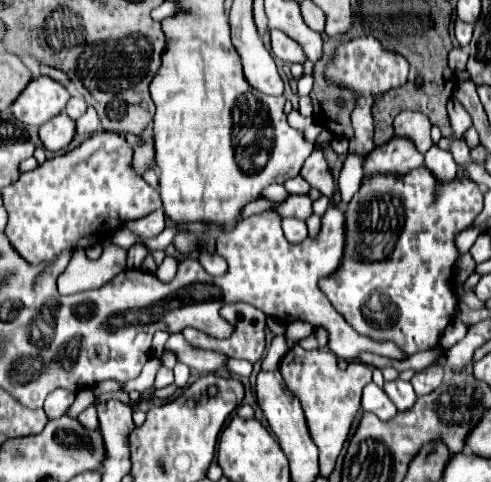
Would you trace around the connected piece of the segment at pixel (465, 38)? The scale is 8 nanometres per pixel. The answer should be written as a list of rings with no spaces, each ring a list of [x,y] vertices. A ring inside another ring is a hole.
[[[456,20],[454,22],[454,32],[456,32],[456,40],[460,42],[460,46],[466,46],[468,42],[470,42],[470,38],[472,38],[472,24],[468,24],[468,22],[460,22],[460,20]]]

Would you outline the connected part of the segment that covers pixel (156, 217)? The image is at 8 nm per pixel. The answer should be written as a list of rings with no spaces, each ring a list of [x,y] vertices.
[[[156,210],[152,214],[144,216],[144,218],[130,220],[130,222],[126,222],[126,228],[132,230],[134,234],[138,234],[138,236],[146,236],[146,238],[156,236],[164,230],[164,212]]]

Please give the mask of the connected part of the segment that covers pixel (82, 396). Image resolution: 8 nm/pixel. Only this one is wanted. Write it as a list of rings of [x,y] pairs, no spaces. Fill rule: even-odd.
[[[90,388],[80,390],[80,392],[76,394],[74,406],[68,408],[68,416],[70,416],[70,418],[76,418],[76,416],[78,416],[82,410],[86,410],[90,404],[94,404],[94,392],[92,392]]]

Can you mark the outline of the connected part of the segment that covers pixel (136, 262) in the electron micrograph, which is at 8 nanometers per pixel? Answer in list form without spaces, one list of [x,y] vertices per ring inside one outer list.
[[[134,244],[132,248],[128,248],[128,268],[140,268],[146,254],[148,250],[142,244]]]

